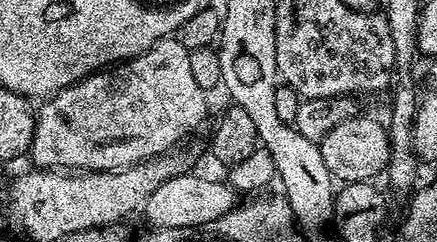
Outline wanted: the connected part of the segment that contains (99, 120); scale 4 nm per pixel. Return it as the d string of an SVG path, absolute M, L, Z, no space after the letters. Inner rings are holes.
M174 36L160 39L136 58L130 58L126 62L112 68L97 70L95 74L88 74L81 82L75 82L72 86L62 88L58 93L50 98L43 99L36 110L36 127L34 128L34 140L30 151L31 165L36 168L46 170L61 169L65 172L83 172L86 170L121 170L127 166L133 166L139 162L144 162L147 158L157 158L160 154L167 154L181 145L180 141L187 136L191 130L196 130L204 122L204 117L208 114L209 95L194 81L194 76L190 76L190 56L182 43Z

